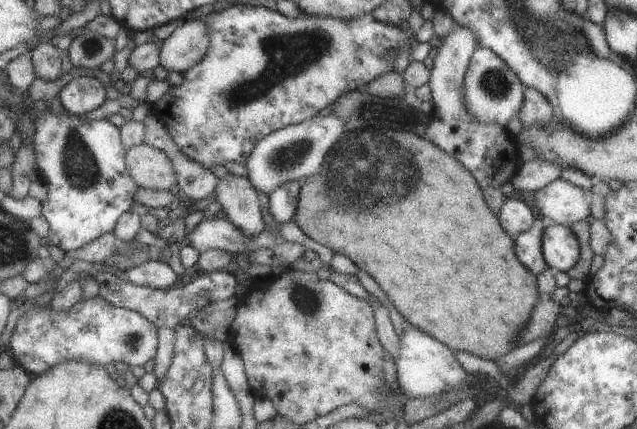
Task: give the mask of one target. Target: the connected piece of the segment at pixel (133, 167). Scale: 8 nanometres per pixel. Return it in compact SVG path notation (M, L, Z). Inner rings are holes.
M139 143L125 149L124 167L136 187L155 193L175 189L175 169L162 150Z

